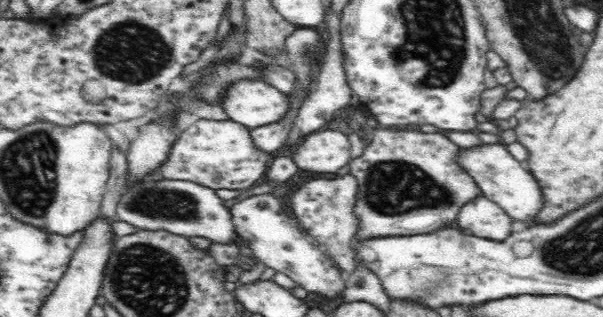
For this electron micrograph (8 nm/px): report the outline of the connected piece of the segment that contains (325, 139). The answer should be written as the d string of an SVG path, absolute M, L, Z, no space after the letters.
M318 130L303 136L290 155L299 170L335 174L351 161L350 141L336 130Z

